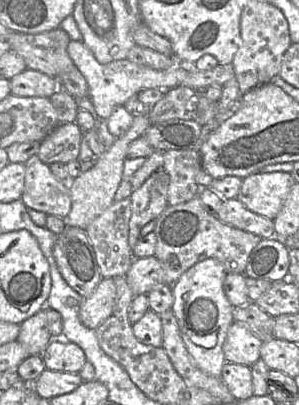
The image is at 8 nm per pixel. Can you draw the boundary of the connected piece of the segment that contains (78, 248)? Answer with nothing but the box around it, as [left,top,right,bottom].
[53,226,102,298]

